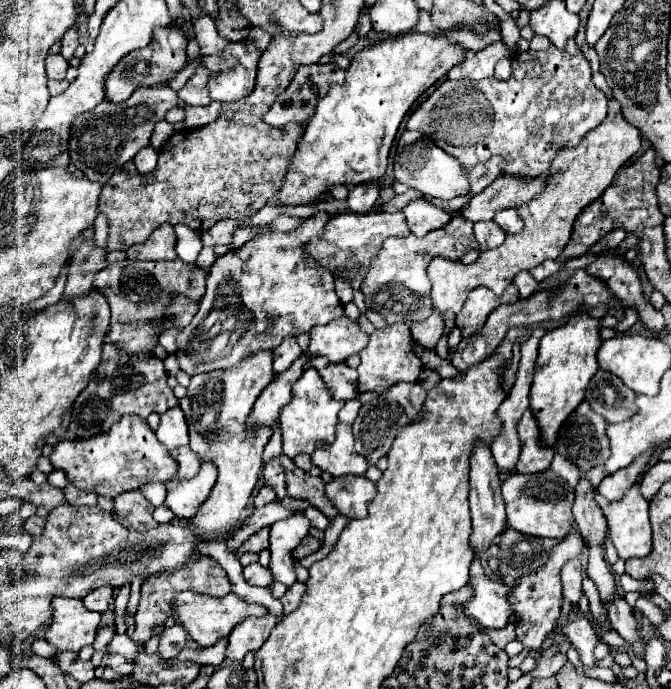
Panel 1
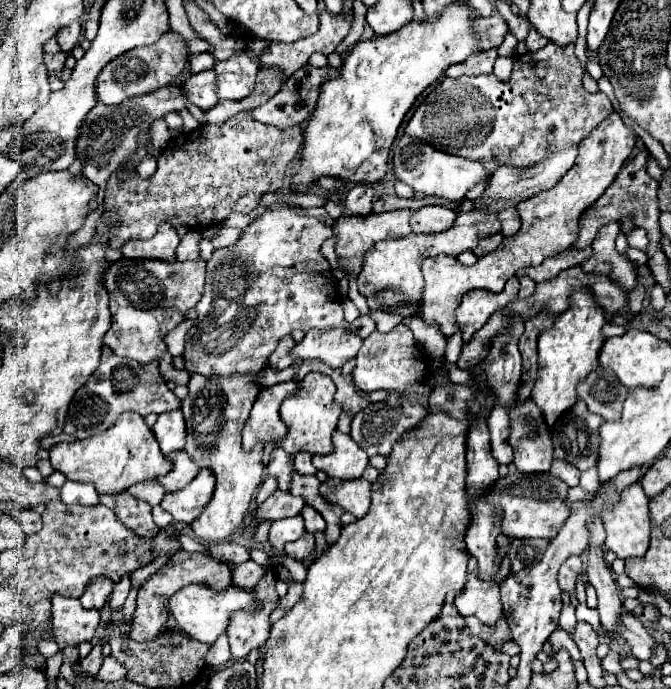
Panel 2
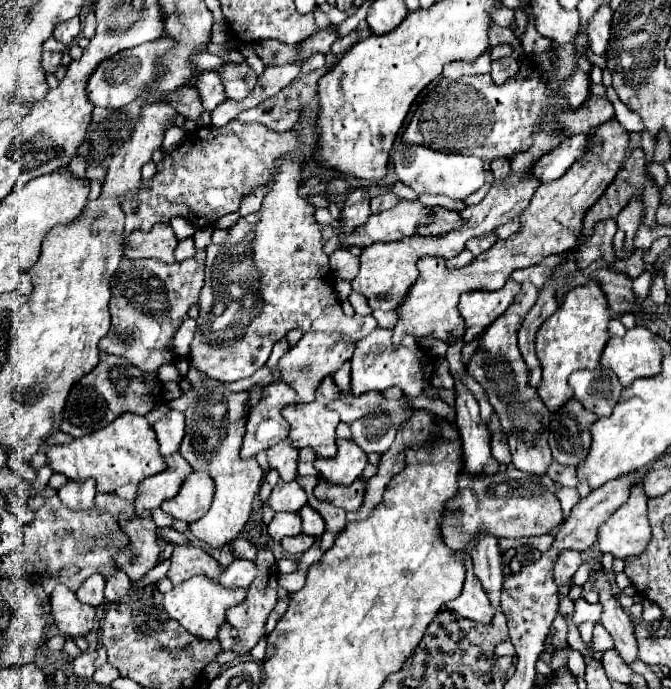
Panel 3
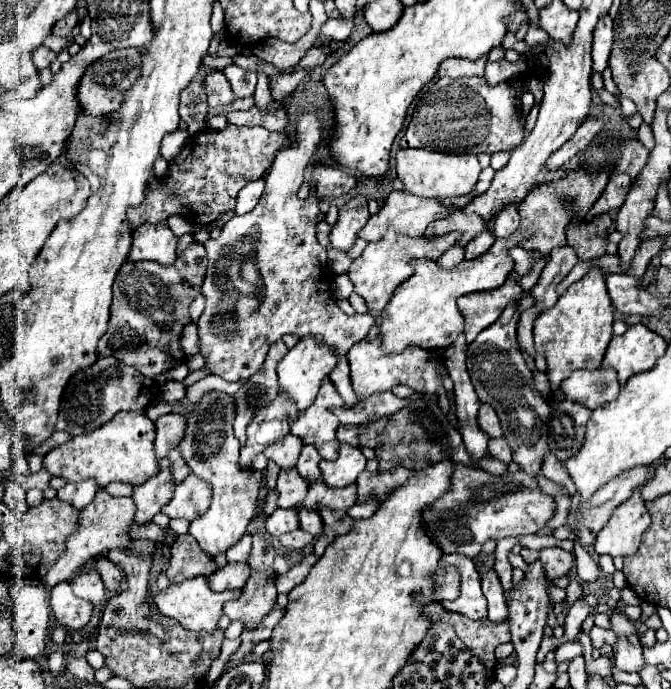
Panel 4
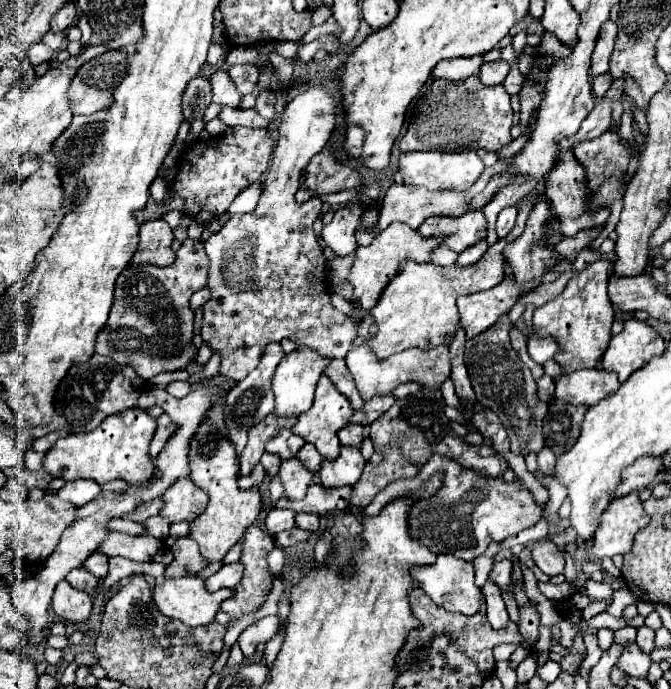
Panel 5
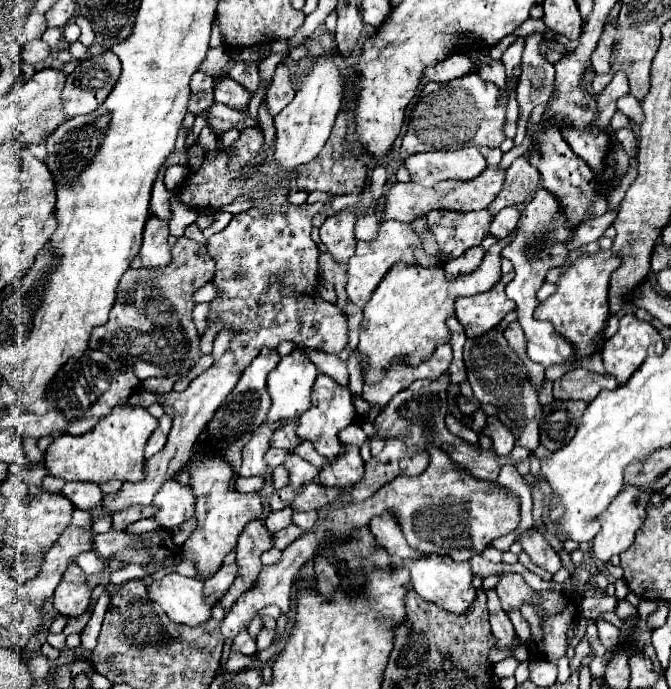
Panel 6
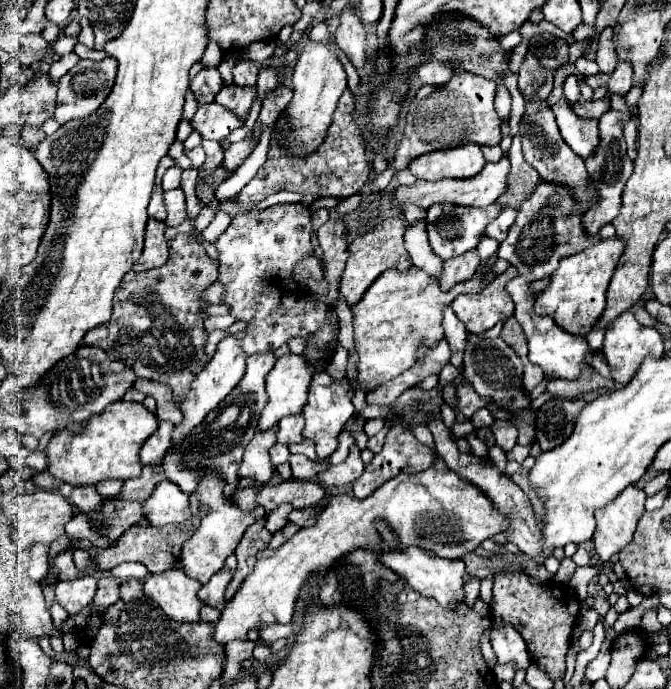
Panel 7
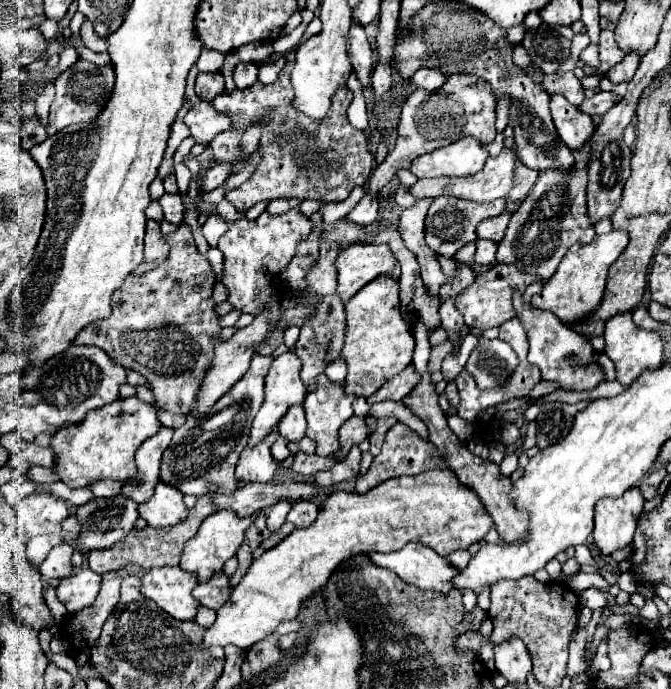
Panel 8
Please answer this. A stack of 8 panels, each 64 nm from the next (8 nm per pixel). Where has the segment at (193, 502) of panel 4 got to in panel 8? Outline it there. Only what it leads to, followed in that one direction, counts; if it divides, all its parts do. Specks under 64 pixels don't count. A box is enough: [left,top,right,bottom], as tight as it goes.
[138,482,188,528]

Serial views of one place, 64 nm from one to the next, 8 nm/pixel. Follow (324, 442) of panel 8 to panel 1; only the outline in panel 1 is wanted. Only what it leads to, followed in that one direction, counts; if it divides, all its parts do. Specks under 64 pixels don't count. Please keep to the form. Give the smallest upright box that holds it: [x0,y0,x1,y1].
[280,368,344,458]

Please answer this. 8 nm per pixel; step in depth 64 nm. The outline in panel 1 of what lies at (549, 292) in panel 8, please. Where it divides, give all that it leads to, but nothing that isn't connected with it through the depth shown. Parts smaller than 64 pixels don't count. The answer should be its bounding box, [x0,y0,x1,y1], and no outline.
[530,312,602,446]

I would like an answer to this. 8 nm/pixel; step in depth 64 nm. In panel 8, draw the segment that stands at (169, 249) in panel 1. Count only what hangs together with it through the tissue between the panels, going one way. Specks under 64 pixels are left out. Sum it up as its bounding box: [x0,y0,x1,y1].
[134,220,168,276]

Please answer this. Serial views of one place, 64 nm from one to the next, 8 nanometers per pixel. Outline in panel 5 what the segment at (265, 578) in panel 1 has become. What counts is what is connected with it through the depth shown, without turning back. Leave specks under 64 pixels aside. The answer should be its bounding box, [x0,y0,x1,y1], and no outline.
[206,562,244,592]

